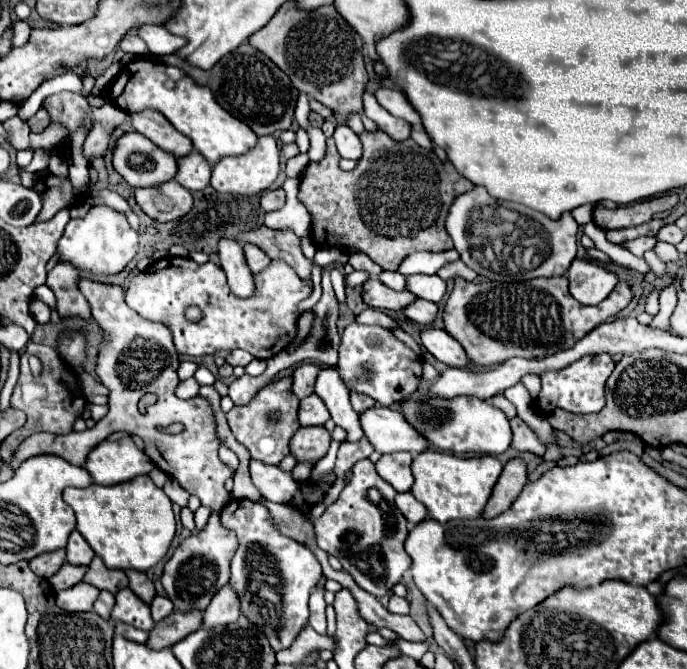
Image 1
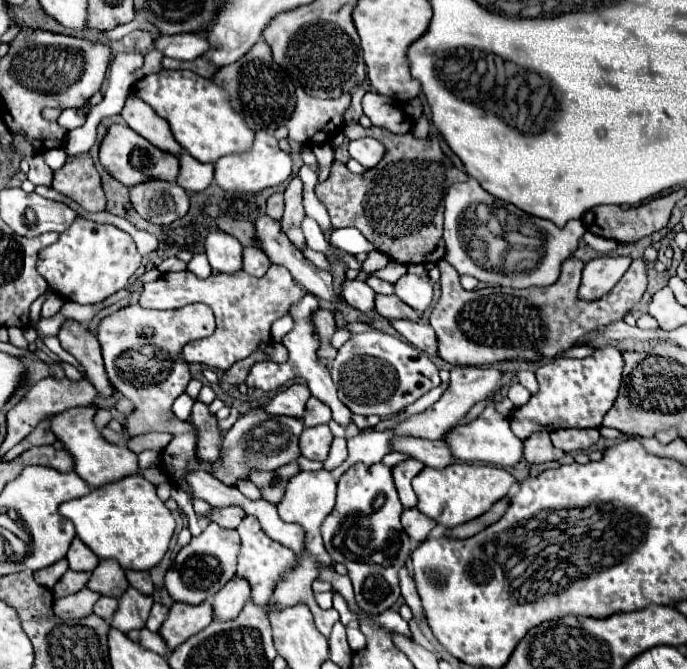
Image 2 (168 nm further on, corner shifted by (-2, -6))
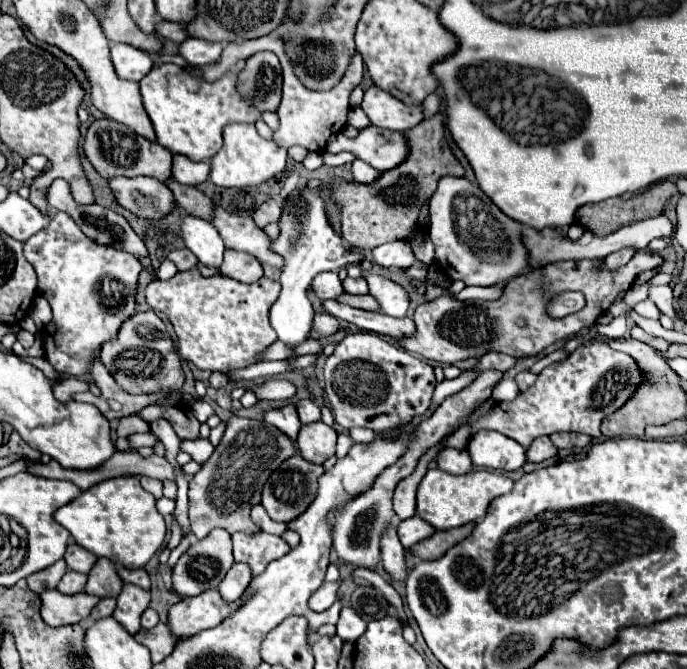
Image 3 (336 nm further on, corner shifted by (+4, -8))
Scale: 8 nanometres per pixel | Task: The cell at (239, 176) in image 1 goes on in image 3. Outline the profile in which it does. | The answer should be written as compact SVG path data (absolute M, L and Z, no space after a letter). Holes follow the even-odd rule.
M228 123L224 127L224 147L212 157L210 181L220 187L252 187L260 185L272 177L278 177L286 169L286 149L278 147L274 141L266 141L258 135L254 125L248 123Z

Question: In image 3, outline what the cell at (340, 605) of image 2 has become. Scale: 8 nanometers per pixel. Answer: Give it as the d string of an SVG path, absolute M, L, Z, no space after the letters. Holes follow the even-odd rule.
M344 607L340 613L340 619L336 623L336 629L344 641L356 641L366 631L366 623L356 615L354 609Z

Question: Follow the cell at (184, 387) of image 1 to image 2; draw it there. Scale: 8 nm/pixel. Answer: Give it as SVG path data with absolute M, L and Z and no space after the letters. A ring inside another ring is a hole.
M182 393L172 405L174 415L178 415L178 419L182 419L182 421L188 421L190 413L192 413L192 405L194 405L194 399L188 393Z

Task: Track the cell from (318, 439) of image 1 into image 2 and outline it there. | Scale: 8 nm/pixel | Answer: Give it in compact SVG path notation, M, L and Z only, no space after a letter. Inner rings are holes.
M318 425L318 427L306 427L300 435L300 453L306 459L316 459L324 461L328 457L328 449L332 443L332 433L328 425Z

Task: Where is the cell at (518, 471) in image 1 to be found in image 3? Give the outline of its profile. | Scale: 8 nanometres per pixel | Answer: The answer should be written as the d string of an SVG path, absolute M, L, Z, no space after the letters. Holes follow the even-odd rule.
M468 523L464 527L458 527L458 529L448 529L448 531L436 531L430 539L424 539L420 543L416 543L414 547L410 547L410 553L424 559L424 561L430 561L430 559L440 559L450 547L454 547L456 543L460 543L462 539L466 539L472 531L474 523Z

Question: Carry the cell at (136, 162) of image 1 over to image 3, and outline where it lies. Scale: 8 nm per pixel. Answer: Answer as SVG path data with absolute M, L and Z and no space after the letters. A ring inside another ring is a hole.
M96 119L84 137L84 155L92 163L92 167L104 177L154 177L158 181L168 181L172 175L172 151L160 147L160 143L148 141L142 135L136 135L130 127L114 121L114 119Z

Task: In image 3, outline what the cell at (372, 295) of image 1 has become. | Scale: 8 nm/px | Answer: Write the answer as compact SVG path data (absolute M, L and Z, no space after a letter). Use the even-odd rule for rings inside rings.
M324 271L324 273L318 273L314 279L312 279L312 291L320 297L320 299L336 299L338 295L344 293L344 289L340 289L340 279L338 279L338 273L334 271Z

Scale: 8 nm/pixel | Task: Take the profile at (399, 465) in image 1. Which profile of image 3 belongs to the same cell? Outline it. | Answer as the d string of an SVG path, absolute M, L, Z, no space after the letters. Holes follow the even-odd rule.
M428 451L428 453L420 459L416 471L414 471L410 477L406 477L404 481L400 481L398 487L394 489L394 513L396 513L396 517L398 517L400 521L410 519L412 515L416 515L416 489L418 489L422 477L426 475L432 457L434 457L434 453Z

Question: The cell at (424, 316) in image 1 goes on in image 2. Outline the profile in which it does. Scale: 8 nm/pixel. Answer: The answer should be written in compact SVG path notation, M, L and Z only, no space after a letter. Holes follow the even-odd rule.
M378 295L378 303L376 303L376 313L388 317L388 319L408 319L408 321L420 321L422 313L418 313L416 309L408 307L404 301L400 301L396 295L384 297Z

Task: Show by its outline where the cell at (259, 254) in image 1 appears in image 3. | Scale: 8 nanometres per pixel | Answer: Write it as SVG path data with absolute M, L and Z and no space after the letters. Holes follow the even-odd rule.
M226 249L224 261L220 265L220 273L236 279L240 283L254 283L262 277L262 265L256 257L252 257L248 253Z

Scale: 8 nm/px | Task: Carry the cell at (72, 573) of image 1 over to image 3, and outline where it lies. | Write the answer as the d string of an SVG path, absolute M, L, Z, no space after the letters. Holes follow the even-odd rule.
M66 571L56 589L62 591L64 595L76 595L76 593L82 593L84 591L84 585L86 585L86 575L84 573Z

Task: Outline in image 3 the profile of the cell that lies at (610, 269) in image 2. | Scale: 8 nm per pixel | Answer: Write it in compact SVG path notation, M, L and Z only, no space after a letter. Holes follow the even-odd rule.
M632 247L620 249L620 251L612 253L612 255L608 255L608 257L604 259L604 265L606 265L608 269L618 269L618 267L626 265L626 263L632 259L632 255L634 255L634 253L636 253L636 249L632 249Z

